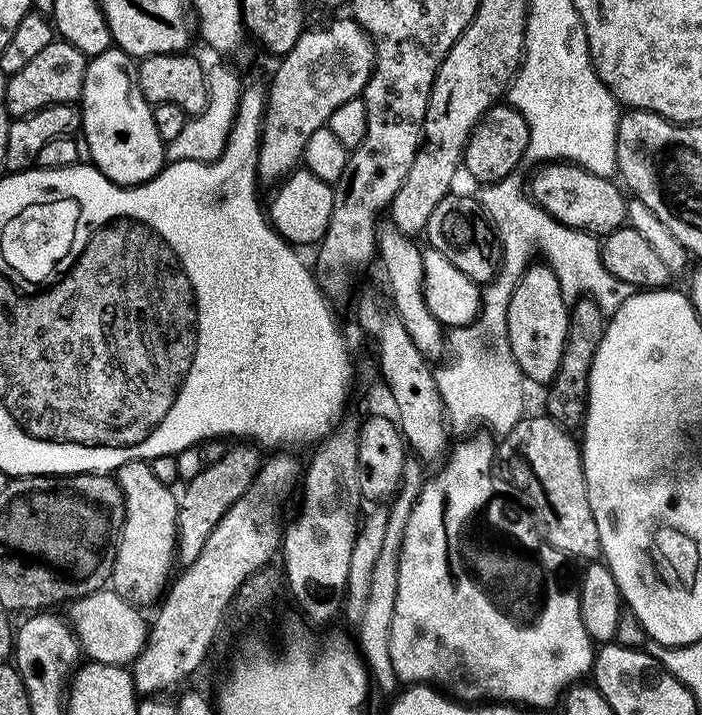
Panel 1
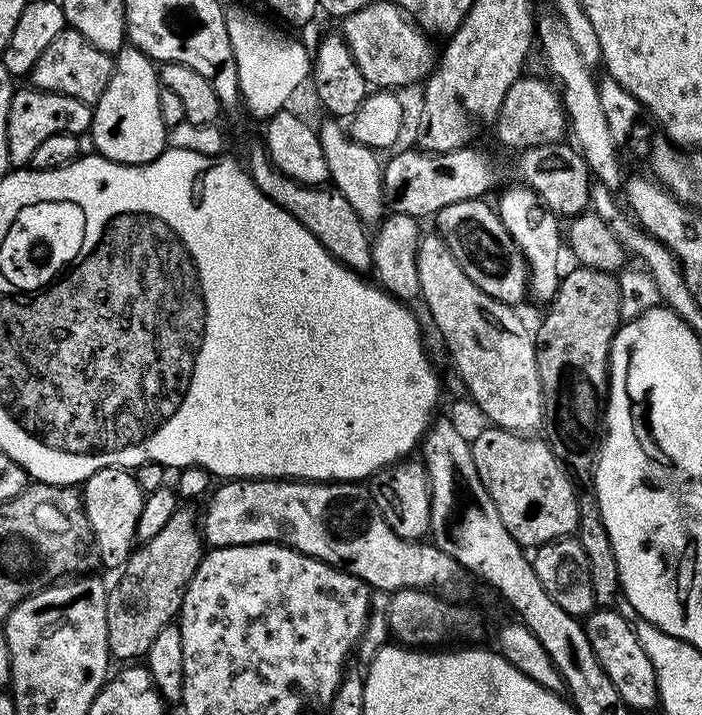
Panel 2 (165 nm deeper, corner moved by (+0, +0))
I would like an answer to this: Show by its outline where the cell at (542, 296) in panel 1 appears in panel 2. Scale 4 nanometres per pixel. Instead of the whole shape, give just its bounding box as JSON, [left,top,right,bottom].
[498,186,562,301]

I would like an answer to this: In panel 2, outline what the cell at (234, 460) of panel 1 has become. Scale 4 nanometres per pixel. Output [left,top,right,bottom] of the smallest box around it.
[106,507,206,662]

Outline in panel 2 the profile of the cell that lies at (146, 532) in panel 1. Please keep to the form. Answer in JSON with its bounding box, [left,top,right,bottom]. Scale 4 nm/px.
[81,468,144,568]

